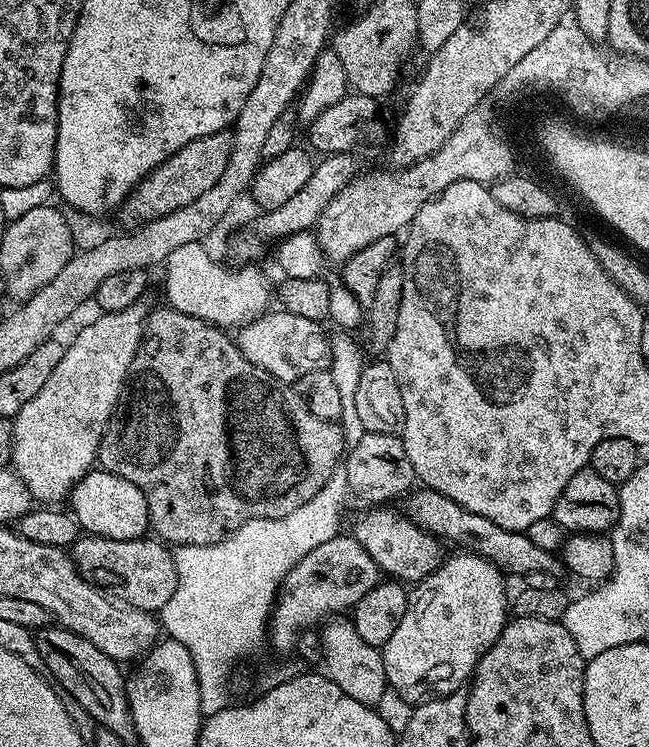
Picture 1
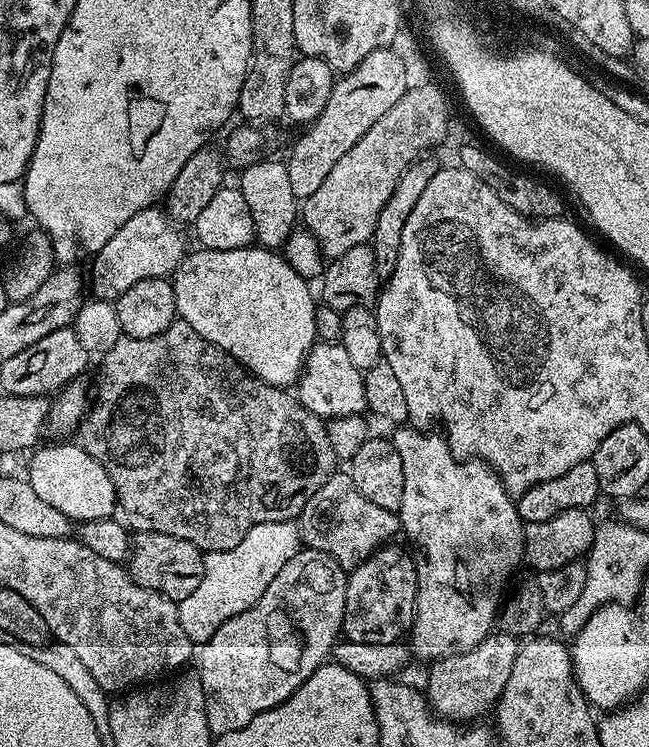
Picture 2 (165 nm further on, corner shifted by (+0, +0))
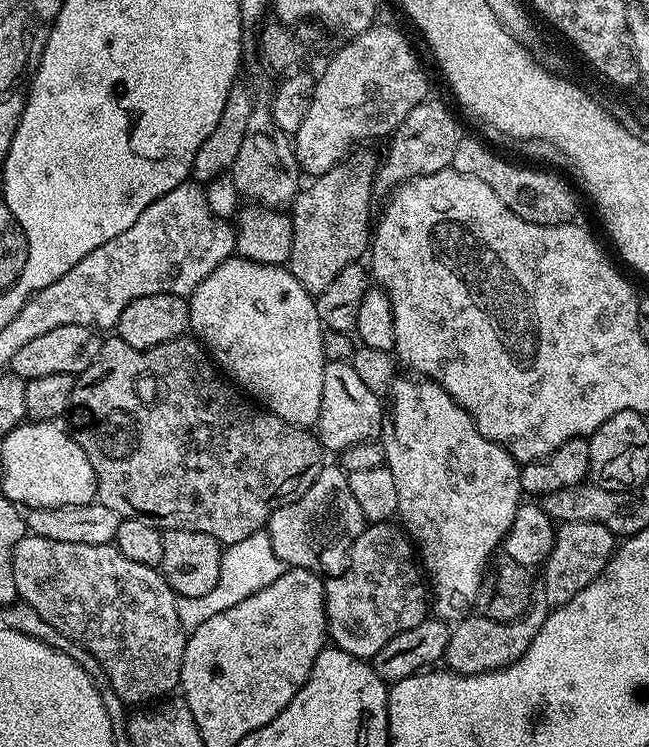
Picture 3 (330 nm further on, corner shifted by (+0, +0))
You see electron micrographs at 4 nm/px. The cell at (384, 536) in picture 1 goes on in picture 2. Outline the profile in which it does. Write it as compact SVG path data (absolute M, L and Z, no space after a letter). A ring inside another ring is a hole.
M333 471L318 494L306 502L298 517L298 527L303 547L322 550L322 554L330 554L344 569L351 570L385 547L391 541L388 539L401 531L401 526L397 513L382 510L382 506L370 502L370 498L354 486L352 475L340 471Z

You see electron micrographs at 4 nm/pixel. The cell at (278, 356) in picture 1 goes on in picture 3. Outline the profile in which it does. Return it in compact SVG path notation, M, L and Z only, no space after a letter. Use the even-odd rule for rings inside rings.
M327 361L320 373L320 413L314 425L321 445L329 453L341 454L356 444L371 441L386 420L386 408L380 405L380 400L381 397L358 378L352 363Z

